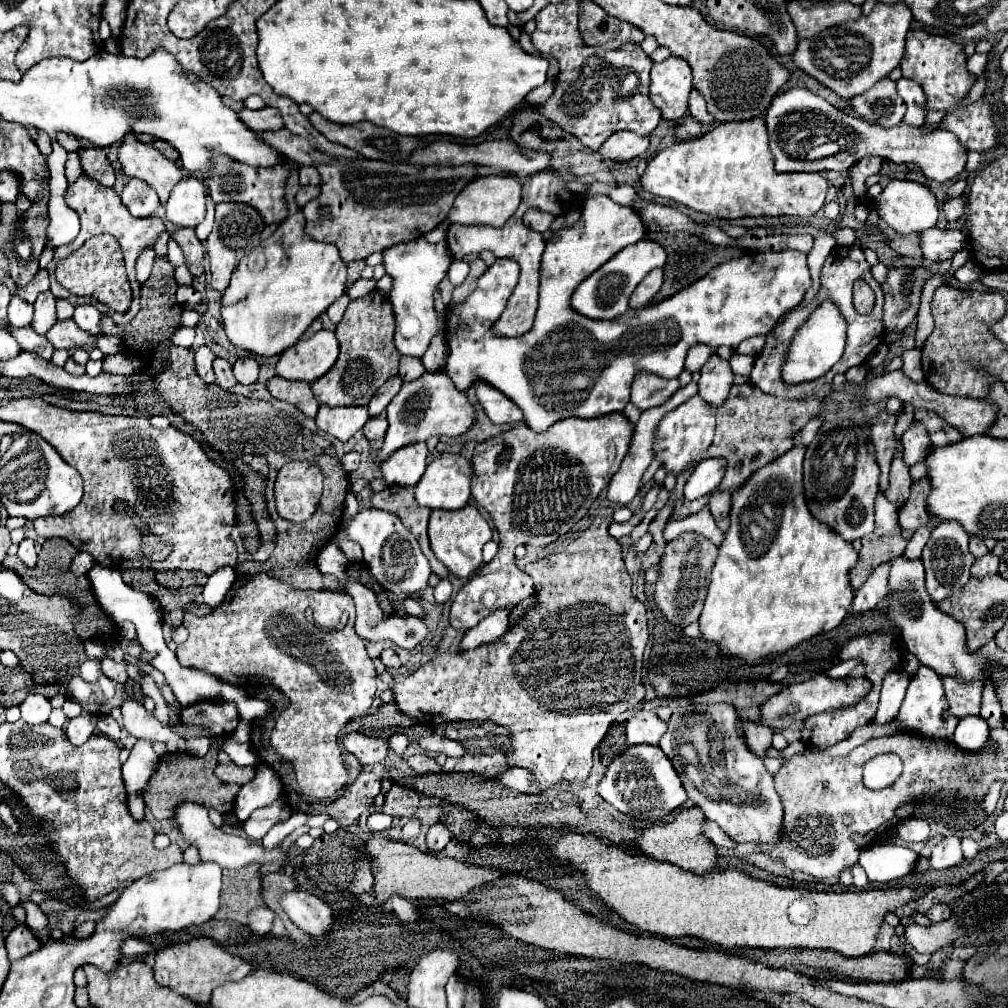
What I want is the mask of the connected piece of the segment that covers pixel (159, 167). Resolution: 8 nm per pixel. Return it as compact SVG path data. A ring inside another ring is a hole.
M128 132L118 146L118 162L126 176L146 180L154 186L162 204L168 200L172 186L182 178L180 168L174 162L160 154L152 144L140 142L132 132Z

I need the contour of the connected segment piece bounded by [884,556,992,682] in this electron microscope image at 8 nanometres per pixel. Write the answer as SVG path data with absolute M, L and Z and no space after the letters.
M904 556L892 558L890 562L890 576L888 586L890 594L884 598L886 602L886 616L888 620L900 630L902 640L908 646L908 652L918 656L918 660L936 670L940 676L958 676L962 682L974 678L988 678L990 676L990 662L980 654L966 652L966 636L964 628L958 626L954 618L938 610L936 602L932 602L930 594L924 586L924 566L918 560L908 560Z

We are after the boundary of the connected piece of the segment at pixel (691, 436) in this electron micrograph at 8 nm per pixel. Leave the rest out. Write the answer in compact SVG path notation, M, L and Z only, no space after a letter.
M698 394L688 398L684 404L680 404L678 408L674 408L672 412L668 412L656 432L656 456L660 458L662 466L668 472L680 474L690 462L694 462L694 458L698 454L702 454L710 444L712 444L712 436L714 436L714 406L710 406L708 402L704 402Z

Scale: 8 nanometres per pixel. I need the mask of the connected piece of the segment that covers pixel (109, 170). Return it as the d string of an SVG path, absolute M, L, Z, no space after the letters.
M88 146L80 150L80 162L84 172L98 180L104 186L112 186L114 184L114 168L110 164L110 160L106 158L104 150L98 146Z

